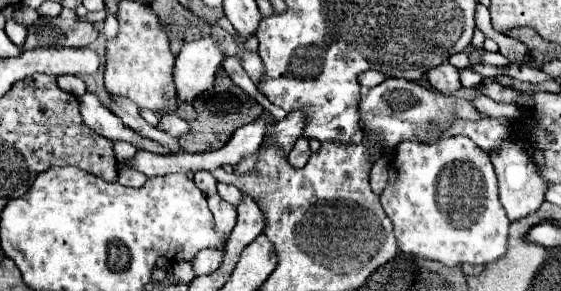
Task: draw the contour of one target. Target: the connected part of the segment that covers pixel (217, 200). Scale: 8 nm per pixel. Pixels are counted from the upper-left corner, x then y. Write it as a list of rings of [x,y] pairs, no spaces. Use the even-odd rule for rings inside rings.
[[[210,196],[208,204],[210,204],[210,210],[214,214],[214,230],[220,236],[230,236],[230,232],[236,224],[236,208],[232,208],[220,196]]]

